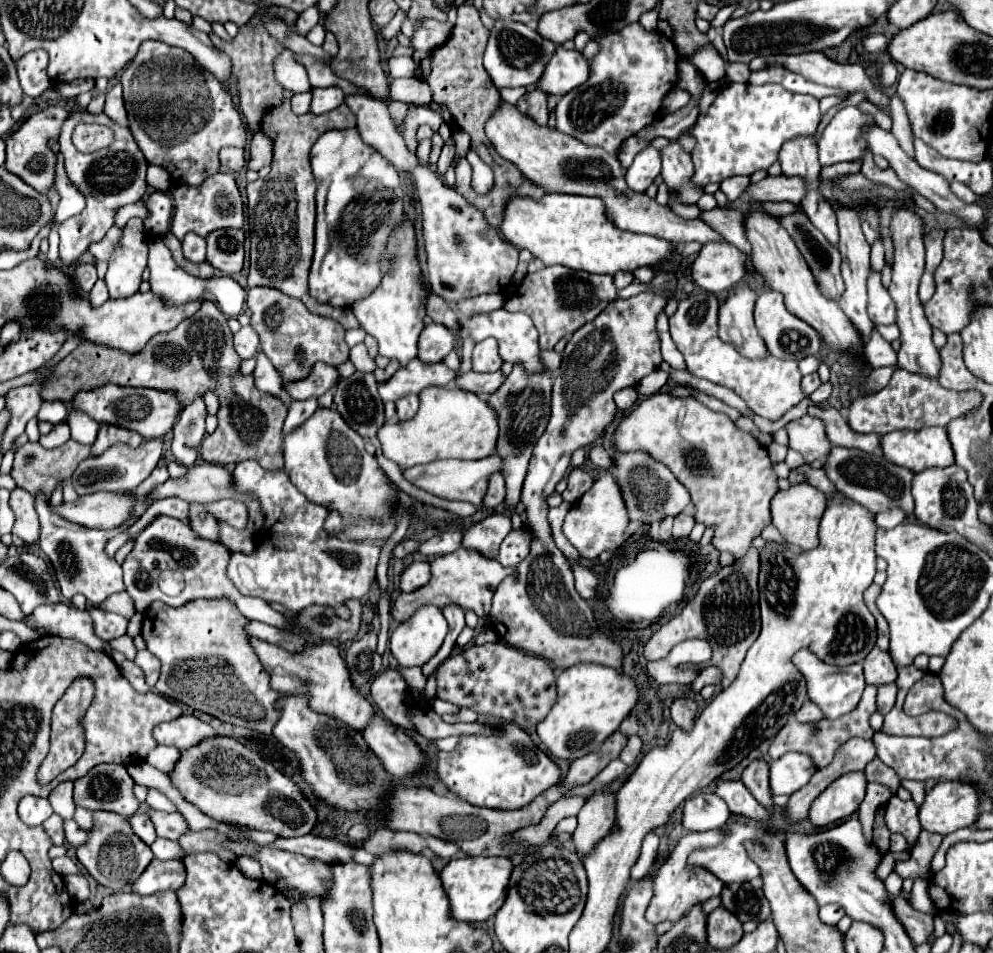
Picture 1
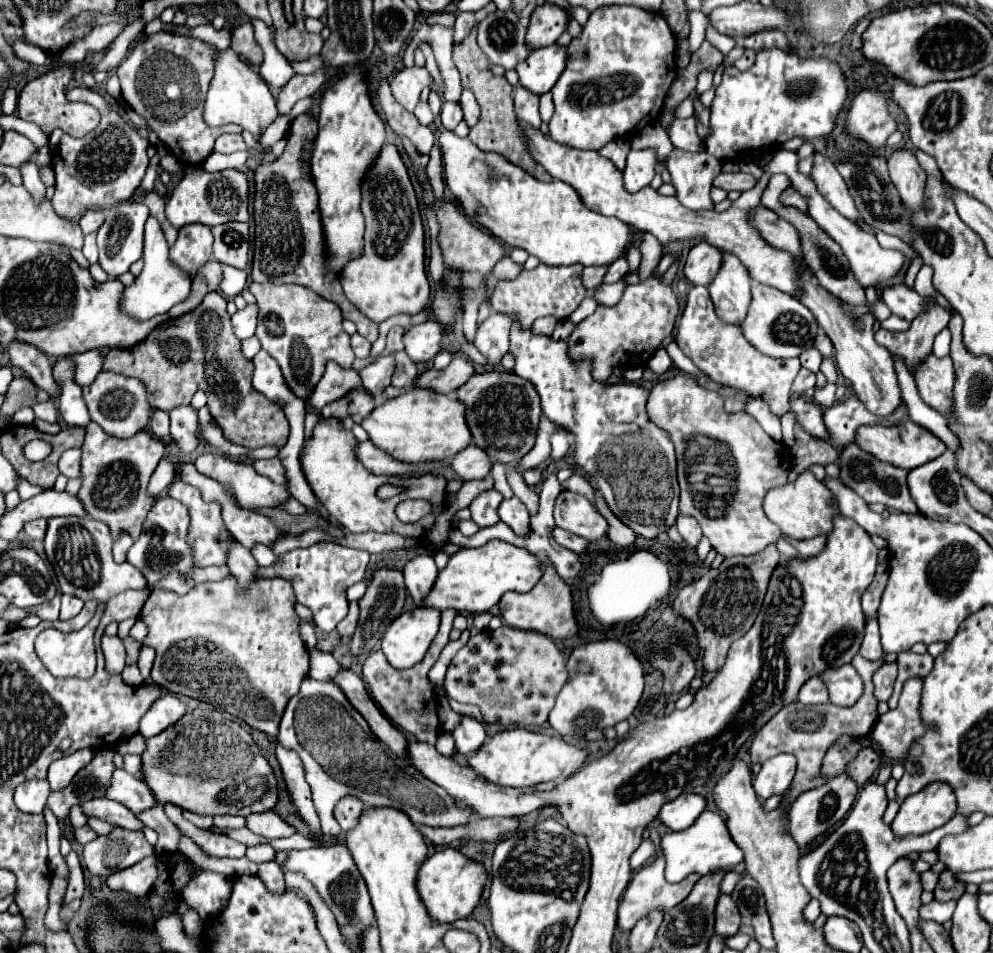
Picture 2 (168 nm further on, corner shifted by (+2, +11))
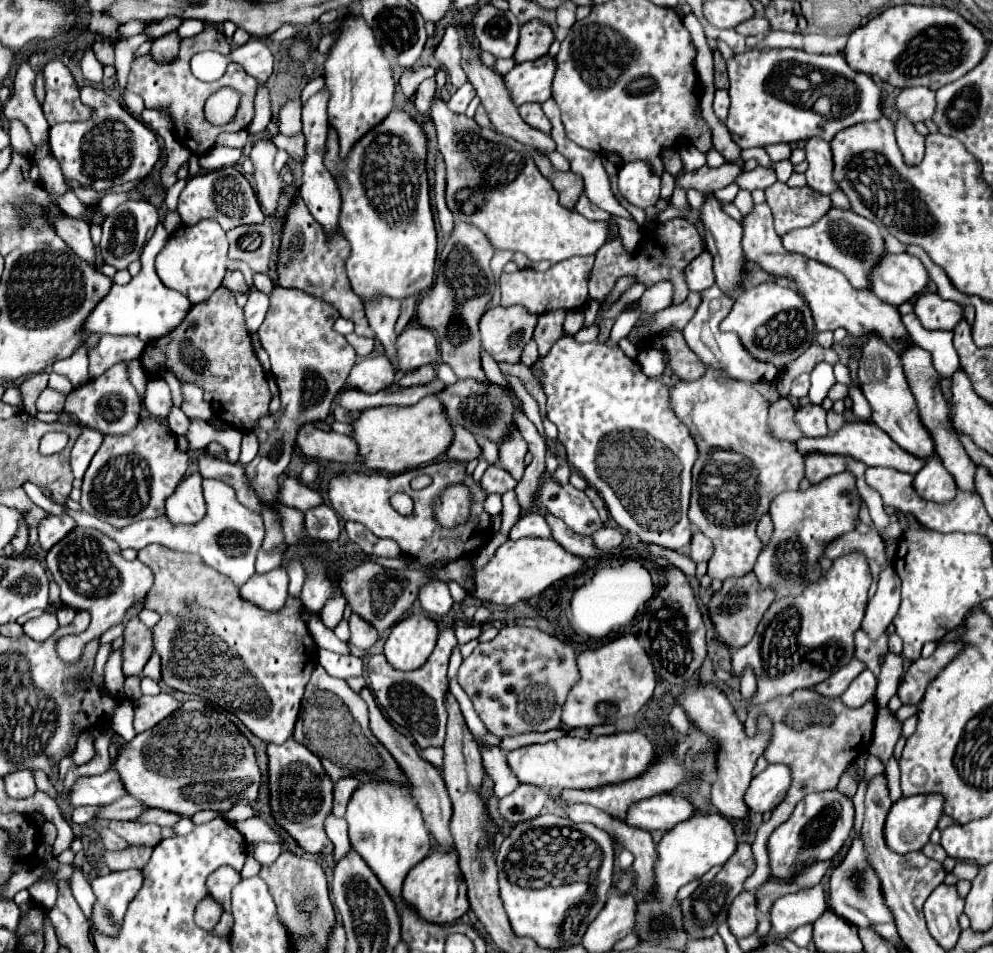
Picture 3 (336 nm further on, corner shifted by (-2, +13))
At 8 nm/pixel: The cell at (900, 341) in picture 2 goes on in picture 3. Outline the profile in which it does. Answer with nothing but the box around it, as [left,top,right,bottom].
[901,342,977,494]

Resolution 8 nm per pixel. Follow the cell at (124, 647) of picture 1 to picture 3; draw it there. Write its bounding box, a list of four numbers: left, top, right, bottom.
[123,618,153,676]

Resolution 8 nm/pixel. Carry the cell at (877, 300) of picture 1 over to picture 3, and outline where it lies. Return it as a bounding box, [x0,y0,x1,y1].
[913,292,963,330]

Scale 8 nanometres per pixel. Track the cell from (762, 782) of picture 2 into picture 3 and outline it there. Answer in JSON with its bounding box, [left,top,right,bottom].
[745,764,791,812]

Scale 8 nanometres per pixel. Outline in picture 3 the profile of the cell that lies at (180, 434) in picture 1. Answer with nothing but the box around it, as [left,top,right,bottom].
[169,408,189,436]

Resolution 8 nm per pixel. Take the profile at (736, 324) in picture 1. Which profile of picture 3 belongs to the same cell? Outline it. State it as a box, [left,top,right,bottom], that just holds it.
[699,192,747,300]

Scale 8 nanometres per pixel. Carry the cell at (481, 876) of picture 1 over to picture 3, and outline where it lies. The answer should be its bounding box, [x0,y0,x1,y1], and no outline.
[403,850,469,924]

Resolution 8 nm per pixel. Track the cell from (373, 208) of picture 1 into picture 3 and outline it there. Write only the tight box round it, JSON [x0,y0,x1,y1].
[325,16,395,160]

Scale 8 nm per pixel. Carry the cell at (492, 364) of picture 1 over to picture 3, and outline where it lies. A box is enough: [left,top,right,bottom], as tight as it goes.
[479,306,537,362]

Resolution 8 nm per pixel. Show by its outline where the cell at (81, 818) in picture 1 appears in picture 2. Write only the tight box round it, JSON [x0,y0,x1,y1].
[87,818,117,836]

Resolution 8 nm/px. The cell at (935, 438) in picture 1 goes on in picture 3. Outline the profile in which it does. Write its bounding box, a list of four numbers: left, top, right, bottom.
[797,422,925,474]

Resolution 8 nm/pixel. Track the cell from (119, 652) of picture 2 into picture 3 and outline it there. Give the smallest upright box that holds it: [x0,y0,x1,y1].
[105,648,125,698]

